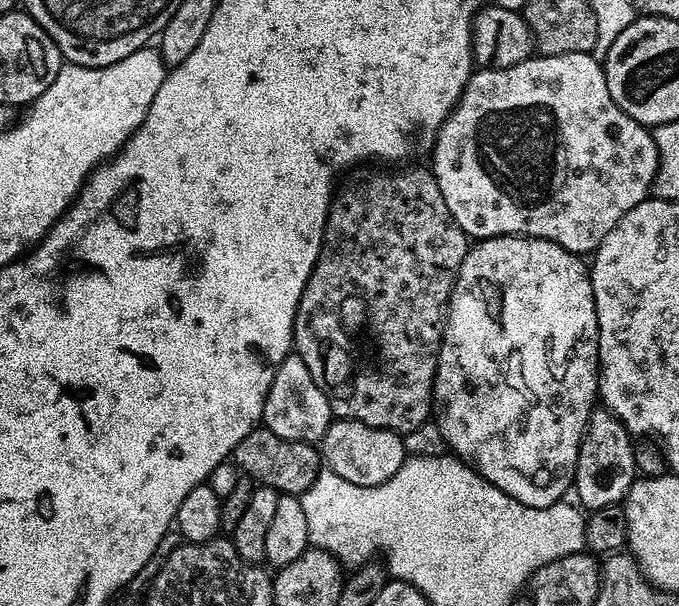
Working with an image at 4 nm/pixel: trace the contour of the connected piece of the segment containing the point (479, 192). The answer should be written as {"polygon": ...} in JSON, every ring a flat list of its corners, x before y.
{"polygon":[[575,52,561,56,533,55,530,60,523,60,509,68,499,66,484,66,481,72,467,77,462,91,459,93,460,105,448,116,448,121,440,128,436,136,436,154,432,160,436,163,434,175,444,192,450,212,459,224,460,229,472,238,487,238,501,234,520,234,531,220,544,220,547,216,564,215,563,245,566,250,577,254,595,253,598,244,594,239,584,240,587,236,602,238,622,219,634,206,649,199,650,189,653,187,657,171,660,167,660,154,656,141,645,125,635,121,618,101,610,94,609,77,599,59,595,60,592,52]]}

